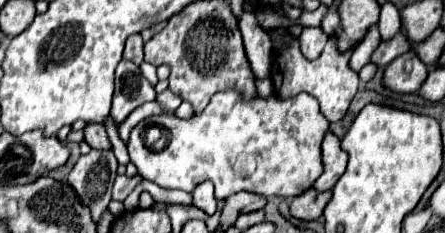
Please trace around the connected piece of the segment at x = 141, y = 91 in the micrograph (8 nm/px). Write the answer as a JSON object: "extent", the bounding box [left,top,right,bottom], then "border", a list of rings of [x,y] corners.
{"extent":[110,59,156,123],"border":[[[122,59],[116,67],[116,91],[112,99],[110,117],[122,123],[136,107],[156,99],[156,89],[144,77],[138,65]]]}

